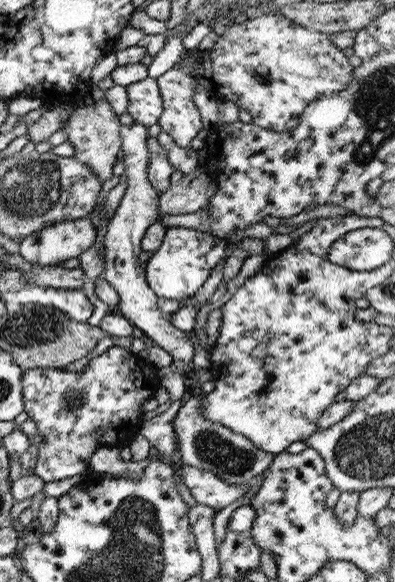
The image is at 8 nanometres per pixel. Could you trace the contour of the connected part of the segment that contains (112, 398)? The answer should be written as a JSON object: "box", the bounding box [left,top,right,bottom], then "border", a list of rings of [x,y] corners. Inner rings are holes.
{"box":[21,345,160,483],"border":[[[112,345],[103,353],[91,358],[84,366],[81,372],[64,371],[61,369],[49,368],[29,368],[23,370],[21,373],[22,399],[25,414],[36,424],[37,435],[40,436],[41,441],[38,443],[36,463],[34,466],[34,474],[39,477],[39,480],[44,483],[62,480],[62,478],[69,478],[75,474],[83,473],[88,468],[90,456],[102,446],[118,448],[125,444],[125,442],[132,439],[138,432],[139,420],[142,420],[141,414],[143,410],[152,403],[152,397],[155,391],[160,387],[156,375],[157,369],[154,368],[146,359],[141,359],[137,354],[125,351],[123,348]]]}

